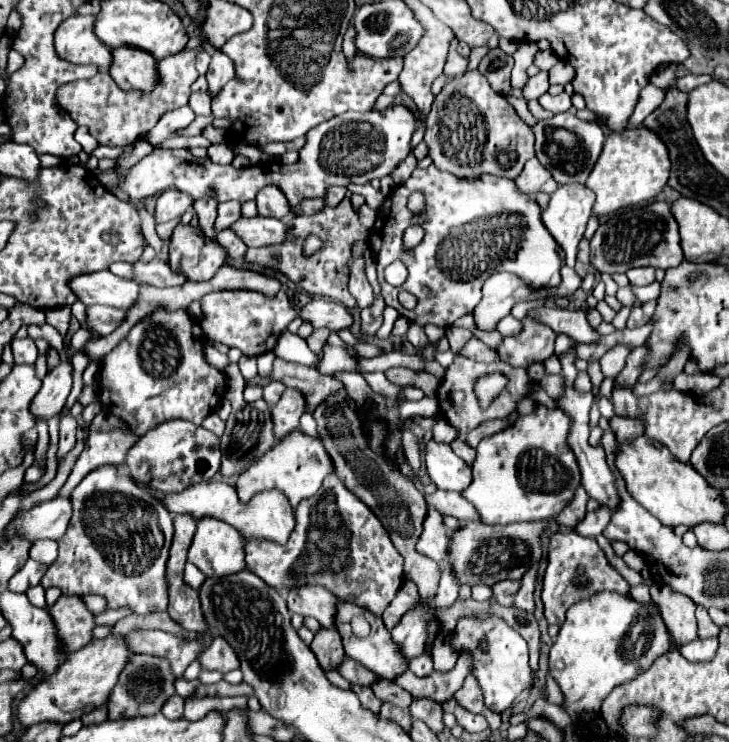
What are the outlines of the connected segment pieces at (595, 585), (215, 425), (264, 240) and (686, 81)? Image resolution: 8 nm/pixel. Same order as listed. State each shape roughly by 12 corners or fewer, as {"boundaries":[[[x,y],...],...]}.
{"boundaries":[[[554,533],[542,589],[548,623],[630,583],[596,541]],[[212,413],[202,423],[206,429],[222,435],[224,421]],[[256,215],[230,229],[248,247],[284,241],[288,225]],[[688,73],[678,81],[678,89],[690,93],[692,89],[706,85],[712,77]]]}

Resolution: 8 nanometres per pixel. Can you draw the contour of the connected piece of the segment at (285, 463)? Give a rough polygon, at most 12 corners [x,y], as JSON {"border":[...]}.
{"border":[[294,431],[238,477],[240,501],[284,491],[292,507],[334,473],[320,439]]}

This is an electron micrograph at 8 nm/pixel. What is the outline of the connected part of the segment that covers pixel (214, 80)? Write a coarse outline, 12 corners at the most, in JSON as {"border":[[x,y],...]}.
{"border":[[216,51],[206,73],[210,93],[234,79],[230,57]]}

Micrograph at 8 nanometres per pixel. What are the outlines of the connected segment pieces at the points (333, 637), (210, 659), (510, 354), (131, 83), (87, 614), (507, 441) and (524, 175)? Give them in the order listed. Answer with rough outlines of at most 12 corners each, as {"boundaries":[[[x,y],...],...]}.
{"boundaries":[[[320,629],[310,643],[320,667],[336,671],[344,661],[334,629]],[[222,637],[200,657],[204,671],[228,673],[240,661]],[[532,319],[504,337],[498,355],[514,367],[554,355],[556,333]],[[112,49],[110,77],[122,89],[154,87],[154,57]],[[62,595],[48,613],[70,653],[92,641],[94,613]],[[536,405],[480,441],[484,523],[552,519],[582,483],[570,415]],[[534,157],[516,185],[524,193],[554,193],[558,183]]]}

